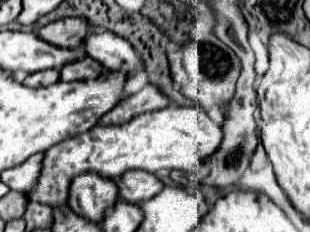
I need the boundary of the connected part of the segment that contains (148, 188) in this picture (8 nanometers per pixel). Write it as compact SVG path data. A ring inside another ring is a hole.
M131 170L127 172L119 182L119 196L125 202L133 202L133 204L141 204L147 202L147 198L153 198L155 194L159 194L163 190L163 182L149 172L143 170Z

